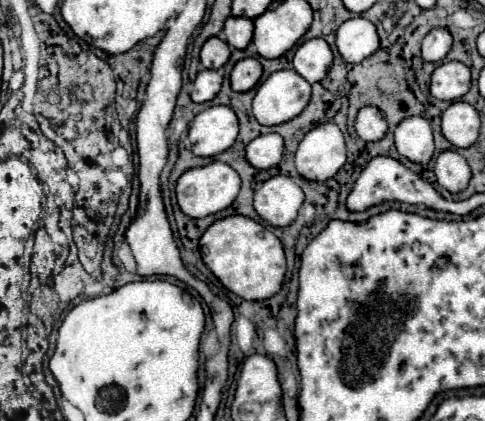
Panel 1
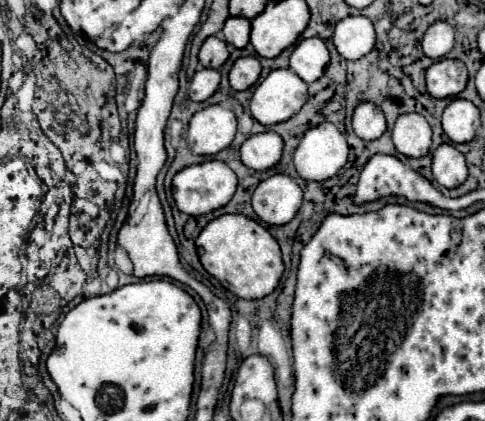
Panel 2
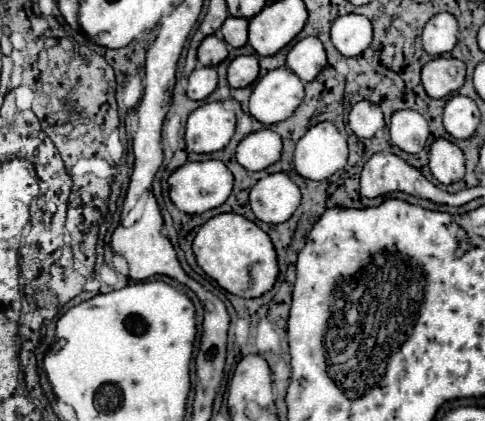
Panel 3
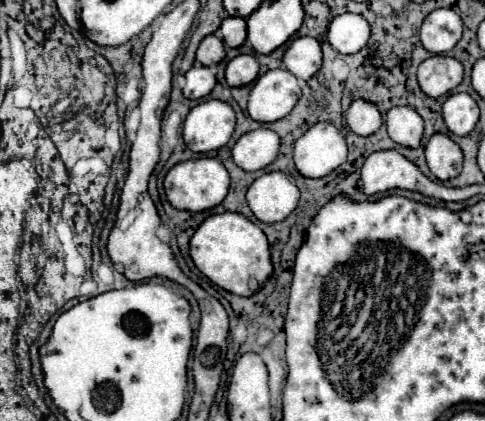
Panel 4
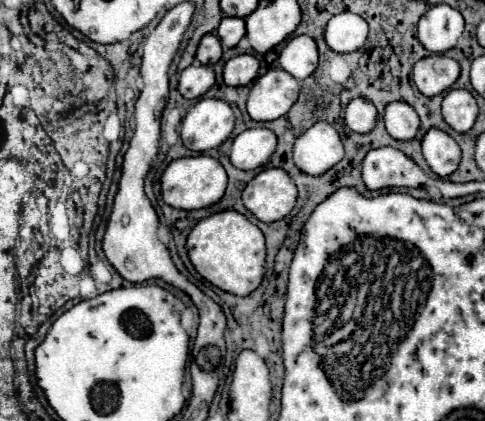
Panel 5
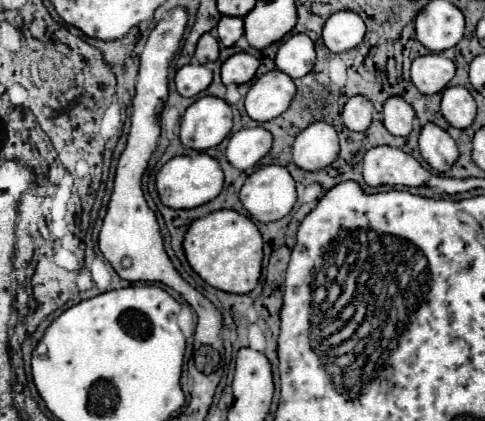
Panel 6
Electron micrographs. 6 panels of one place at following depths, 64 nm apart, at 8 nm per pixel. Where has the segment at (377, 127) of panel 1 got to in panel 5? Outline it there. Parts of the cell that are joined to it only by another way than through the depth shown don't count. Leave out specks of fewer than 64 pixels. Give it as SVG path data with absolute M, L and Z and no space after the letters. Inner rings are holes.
M352 98L344 110L344 122L350 130L366 134L376 124L376 106L364 98Z

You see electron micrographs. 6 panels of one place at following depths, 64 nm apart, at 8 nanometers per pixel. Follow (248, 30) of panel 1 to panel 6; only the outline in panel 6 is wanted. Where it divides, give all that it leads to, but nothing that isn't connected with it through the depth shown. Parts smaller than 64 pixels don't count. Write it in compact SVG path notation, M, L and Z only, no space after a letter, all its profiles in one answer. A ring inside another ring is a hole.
M222 16L220 24L216 26L216 34L222 46L234 46L238 38L244 34L244 22L242 18L234 16Z

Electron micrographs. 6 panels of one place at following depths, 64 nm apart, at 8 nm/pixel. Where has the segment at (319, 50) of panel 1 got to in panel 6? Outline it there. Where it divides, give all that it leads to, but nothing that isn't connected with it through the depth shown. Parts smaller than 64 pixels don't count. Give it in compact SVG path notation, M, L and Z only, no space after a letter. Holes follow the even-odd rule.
M294 34L286 42L280 44L274 64L278 70L288 74L290 78L302 78L314 68L316 52L314 44L306 34Z

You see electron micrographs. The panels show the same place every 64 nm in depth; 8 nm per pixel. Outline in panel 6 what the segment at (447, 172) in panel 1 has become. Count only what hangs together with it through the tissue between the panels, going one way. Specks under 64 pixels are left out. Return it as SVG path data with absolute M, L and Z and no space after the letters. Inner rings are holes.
M432 122L422 126L418 142L420 142L422 158L438 172L448 170L458 158L458 148L456 148L456 142L452 140L452 136L444 128L440 128Z

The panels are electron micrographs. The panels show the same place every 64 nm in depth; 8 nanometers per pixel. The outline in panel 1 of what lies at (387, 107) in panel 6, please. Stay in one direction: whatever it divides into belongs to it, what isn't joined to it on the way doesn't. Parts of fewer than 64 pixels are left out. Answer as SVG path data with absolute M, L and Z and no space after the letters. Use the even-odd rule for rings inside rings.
M422 116L404 118L394 130L394 140L396 150L412 162L426 164L434 154L432 128Z

